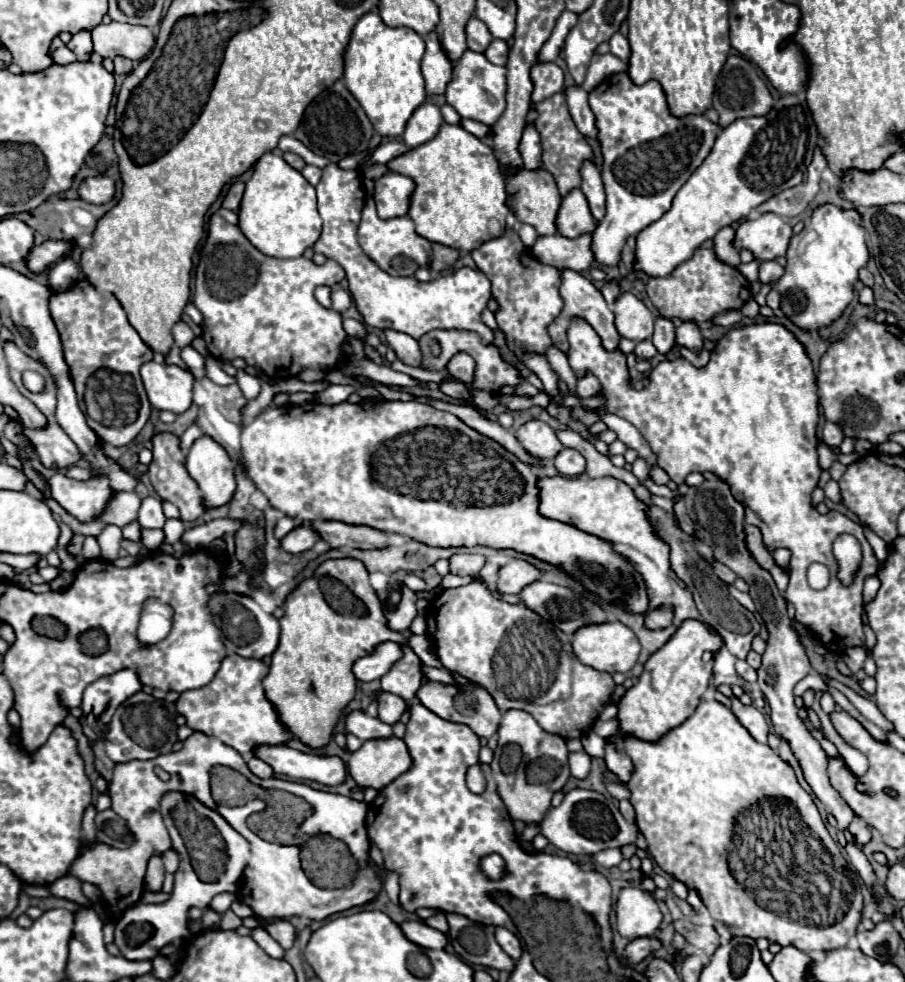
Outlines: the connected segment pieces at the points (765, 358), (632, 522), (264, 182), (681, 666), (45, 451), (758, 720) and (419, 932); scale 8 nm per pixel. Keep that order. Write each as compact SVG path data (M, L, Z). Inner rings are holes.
M581 317L571 319L569 331L567 331L567 341L569 341L567 359L569 359L569 365L571 365L573 373L575 373L575 377L581 379L581 377L585 377L587 373L593 373L593 375L599 379L601 391L599 391L597 395L605 397L605 411L607 411L607 413L613 413L613 415L617 415L617 417L627 419L629 423L633 423L633 425L639 429L639 433L647 439L649 447L651 447L653 453L657 455L659 467L665 469L665 471L669 473L669 477L671 477L675 483L683 483L685 477L687 477L689 473L693 473L693 471L699 471L699 473L703 473L703 471L713 471L715 475L719 475L723 481L727 481L727 483L731 485L731 491L735 493L735 497L747 507L747 511L745 511L747 523L757 525L757 527L761 529L763 541L767 543L767 547L769 547L771 551L775 551L777 547L787 547L787 549L791 549L789 587L787 587L787 591L785 591L785 599L787 599L789 603L793 603L793 607L795 607L795 619L797 619L801 625L809 627L809 629L819 637L819 641L821 641L827 649L831 649L831 651L837 651L837 653L839 653L839 651L843 651L843 649L847 649L847 647L853 647L853 645L861 645L861 647L863 647L863 645L865 645L865 637L863 637L863 627L861 627L861 625L863 625L863 619L861 619L861 605L863 605L861 591L863 591L863 581L865 581L867 577L871 577L871 575L877 573L877 559L875 559L875 553L873 553L873 549L871 549L871 545L869 545L865 533L863 533L863 525L861 525L861 523L853 523L849 517L845 517L845 515L841 515L839 511L835 510L830 510L827 515L819 515L819 513L811 507L811 493L813 493L813 489L817 487L817 481L819 481L819 475L821 475L821 469L819 469L819 465L817 465L817 419L819 419L817 407L819 407L819 403L817 403L817 385L815 385L813 363L811 363L811 359L809 359L809 355L807 355L803 343L799 343L799 339L797 339L787 327L783 327L781 323L755 323L755 325L745 325L745 327L739 327L739 329L731 329L729 333L725 333L725 335L715 343L715 349L711 351L709 363L707 363L705 367L695 367L695 365L691 365L691 363L689 363L687 359L683 359L683 357L677 357L677 359L673 359L673 361L661 361L661 363L653 369L653 373L651 373L651 383L649 383L645 389L635 391L635 389L631 387L631 377L629 377L627 356L625 353L623 353L621 349L607 351L607 349L603 347L603 343L601 343L599 335L595 333L595 329L593 329L585 319L581 319ZM841 533L849 533L849 535L857 537L857 539L861 541L861 547L863 547L861 571L859 571L859 575L857 575L857 579L855 579L855 583L853 583L851 587L843 587L843 585L839 583L839 579L835 577L835 573L837 573L837 563L835 563L835 559L833 559L831 545L833 545L835 537L841 535ZM811 563L823 563L823 565L829 567L829 571L831 571L831 583L827 585L827 589L815 591L815 589L809 587L805 575L807 575L807 567L809 567Z
M587 475L575 479L541 477L539 489L541 489L541 505L539 505L541 515L573 525L585 533L597 535L613 543L627 543L637 551L643 551L651 561L655 561L655 565L661 571L669 569L671 549L655 531L653 521L649 517L649 507L635 495L635 491L627 483L613 477L591 479Z
M265 153L253 167L253 175L245 185L239 211L239 227L243 235L265 255L279 259L301 257L307 247L321 235L321 215L315 203L315 187L303 179L283 157Z
M699 619L683 621L675 635L647 659L637 685L633 685L619 701L619 735L657 741L669 729L681 725L695 711L713 677L713 661L703 661L703 653L721 647L723 639L715 629L699 623Z
M55 419L49 421L47 429L25 429L25 435L35 445L41 463L49 469L61 471L81 461L79 449Z
M721 685L716 689L730 698L733 715L735 715L735 717L739 719L739 723L751 733L751 737L757 739L759 743L767 743L767 733L769 733L769 729L767 729L765 715L763 715L759 709L755 709L753 705L749 705L749 707L743 705L743 703L733 695L730 686Z
M405 921L399 927L407 935L407 939L411 939L413 943L417 943L425 949L445 949L447 947L447 935L427 927L421 921Z

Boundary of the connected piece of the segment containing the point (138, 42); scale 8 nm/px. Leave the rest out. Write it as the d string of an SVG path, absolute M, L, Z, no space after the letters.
M111 21L109 25L99 25L93 29L93 51L101 57L123 55L131 61L141 61L153 49L155 37L143 25L129 25Z

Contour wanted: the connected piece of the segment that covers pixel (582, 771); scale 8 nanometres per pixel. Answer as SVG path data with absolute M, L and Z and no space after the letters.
M585 751L569 753L569 767L571 767L573 777L583 779L583 777L587 777L587 773L591 769L591 757Z

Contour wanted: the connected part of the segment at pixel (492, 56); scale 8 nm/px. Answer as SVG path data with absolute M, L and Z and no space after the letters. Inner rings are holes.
M493 39L491 45L485 49L483 55L485 55L491 63L495 63L495 65L505 65L505 63L507 63L507 53L509 53L509 49L507 49L507 41Z

